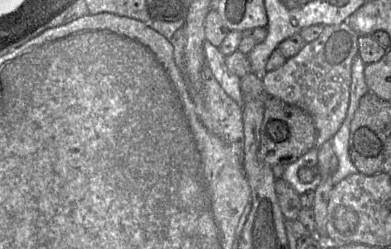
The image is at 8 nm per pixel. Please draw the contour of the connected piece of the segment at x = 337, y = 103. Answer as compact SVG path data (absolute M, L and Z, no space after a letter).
M346 22L324 26L317 39L306 43L298 54L262 77L268 97L278 98L311 115L317 130L314 148L332 139L347 115L352 63L359 53L358 39L358 34Z

